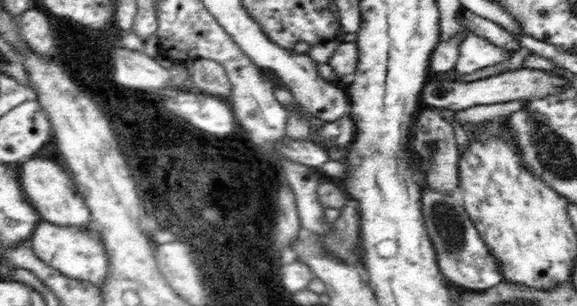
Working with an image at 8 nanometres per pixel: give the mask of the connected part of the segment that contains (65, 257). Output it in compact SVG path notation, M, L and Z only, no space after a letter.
M41 223L33 230L33 235L30 235L27 244L41 261L63 275L81 281L89 281L102 289L108 274L109 260L98 233L92 228L77 229L76 227Z

